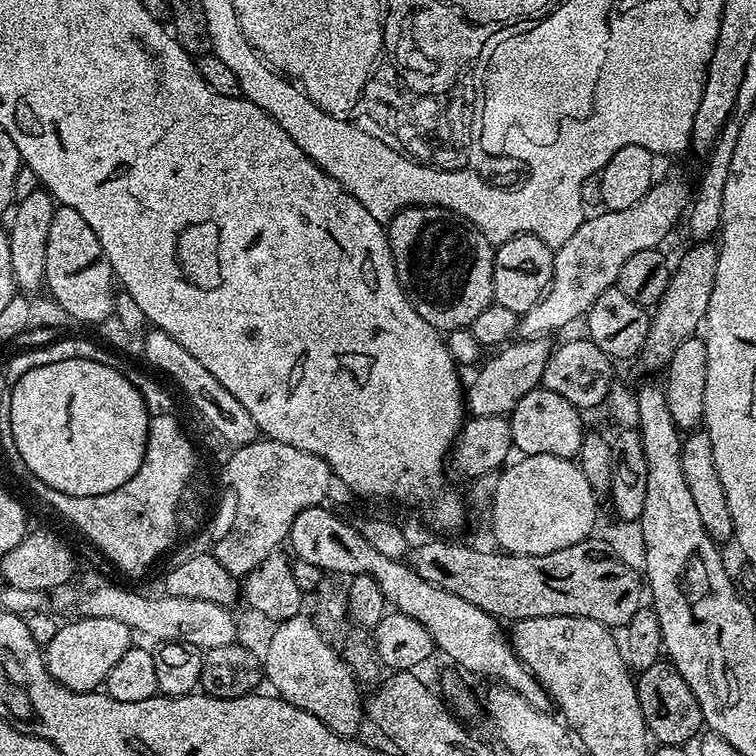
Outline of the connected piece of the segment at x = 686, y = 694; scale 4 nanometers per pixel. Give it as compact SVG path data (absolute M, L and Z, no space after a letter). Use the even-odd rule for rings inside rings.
M661 662L650 666L650 670L641 672L635 677L635 682L644 721L651 739L657 745L687 745L687 740L699 728L705 727L704 715L698 706L698 698L694 698L694 690L690 690L690 686L686 686L686 678L682 678L682 674L678 674L678 670L673 668L671 663Z

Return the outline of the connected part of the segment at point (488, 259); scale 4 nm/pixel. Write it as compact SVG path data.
M403 208L387 221L386 231L398 282L414 310L441 334L471 328L474 318L494 302L496 248L466 218L445 208Z

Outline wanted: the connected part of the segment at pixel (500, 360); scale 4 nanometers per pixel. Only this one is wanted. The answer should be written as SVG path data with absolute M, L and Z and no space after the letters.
M539 336L533 340L517 339L515 342L509 342L499 349L495 354L483 361L479 365L476 377L472 380L472 385L466 388L466 408L472 416L508 416L518 402L522 402L522 398L526 398L526 394L530 394L530 390L541 387L544 371L548 359L552 356L554 344L551 339Z

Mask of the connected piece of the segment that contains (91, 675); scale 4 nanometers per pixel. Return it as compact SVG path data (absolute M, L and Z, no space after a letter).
M79 617L60 627L44 646L44 664L52 677L72 692L95 691L101 687L114 663L133 645L134 634L125 623L112 618Z

